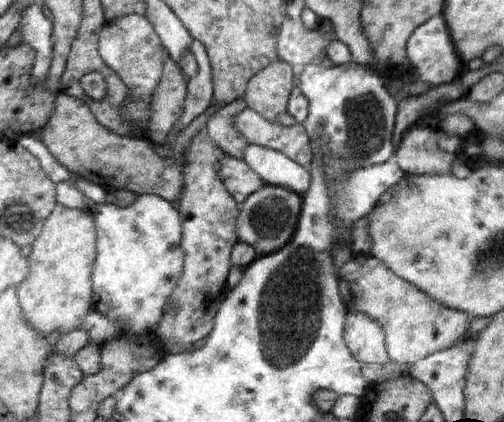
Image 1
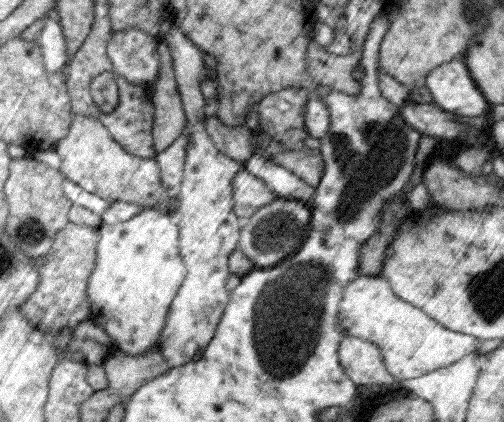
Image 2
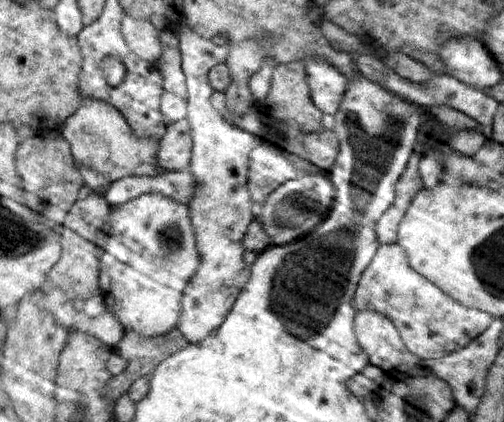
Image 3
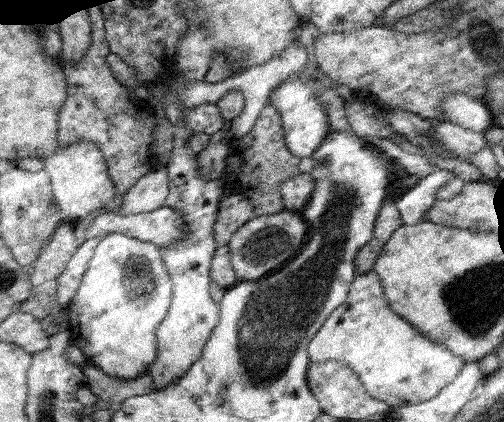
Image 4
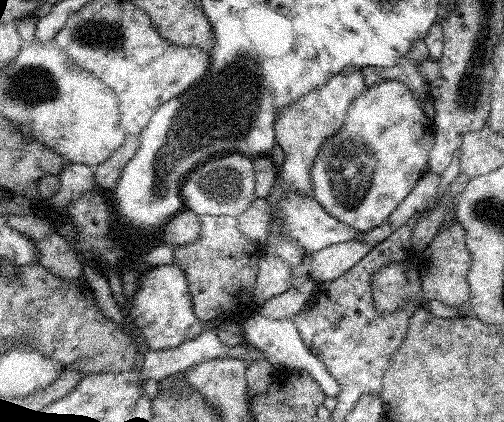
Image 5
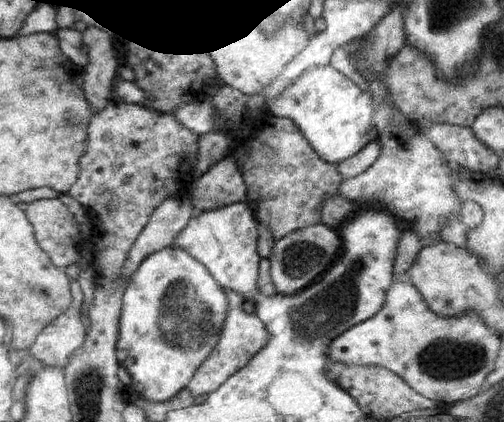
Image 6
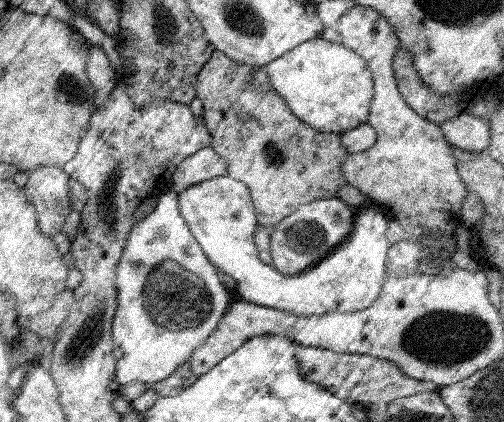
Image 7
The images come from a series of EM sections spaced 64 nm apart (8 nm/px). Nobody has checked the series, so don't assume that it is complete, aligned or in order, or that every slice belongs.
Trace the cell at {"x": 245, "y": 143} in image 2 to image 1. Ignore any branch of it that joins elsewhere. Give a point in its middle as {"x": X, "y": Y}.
{"x": 221, "y": 128}

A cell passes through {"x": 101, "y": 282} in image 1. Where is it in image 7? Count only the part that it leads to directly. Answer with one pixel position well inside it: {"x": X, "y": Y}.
{"x": 170, "y": 297}

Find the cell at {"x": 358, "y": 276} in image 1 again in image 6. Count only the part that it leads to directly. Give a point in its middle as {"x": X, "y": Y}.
{"x": 445, "y": 359}

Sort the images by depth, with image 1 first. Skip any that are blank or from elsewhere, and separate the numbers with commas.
1, 2, 3, 4, 5, 6, 7

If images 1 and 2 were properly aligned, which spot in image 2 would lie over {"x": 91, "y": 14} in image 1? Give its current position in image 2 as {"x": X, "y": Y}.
{"x": 96, "y": 20}

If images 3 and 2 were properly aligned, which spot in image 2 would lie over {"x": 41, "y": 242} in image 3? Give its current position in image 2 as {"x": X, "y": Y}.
{"x": 27, "y": 268}

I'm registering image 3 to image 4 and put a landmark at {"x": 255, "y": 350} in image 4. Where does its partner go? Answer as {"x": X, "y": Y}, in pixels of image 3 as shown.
{"x": 294, "y": 302}

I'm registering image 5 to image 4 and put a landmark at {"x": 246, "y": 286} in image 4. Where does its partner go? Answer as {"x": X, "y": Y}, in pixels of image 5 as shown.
{"x": 249, "y": 150}

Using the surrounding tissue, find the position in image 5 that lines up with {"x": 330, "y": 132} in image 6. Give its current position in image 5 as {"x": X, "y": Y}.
{"x": 166, "y": 293}

